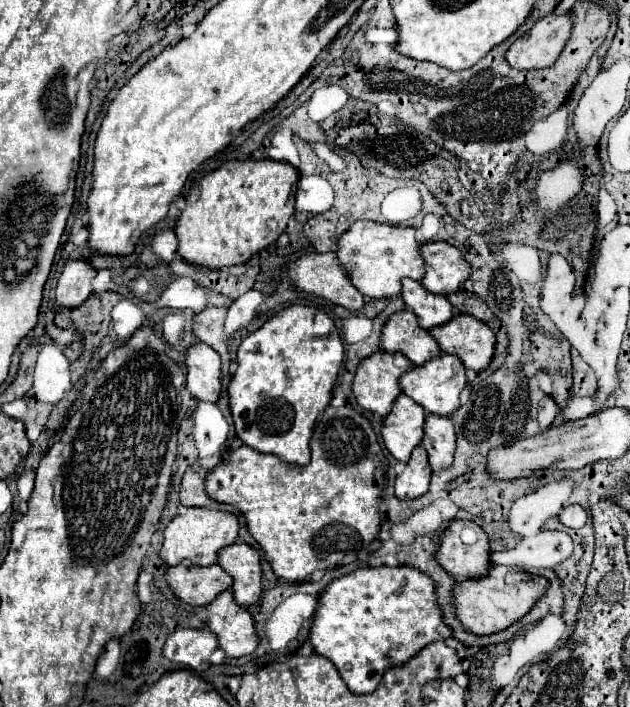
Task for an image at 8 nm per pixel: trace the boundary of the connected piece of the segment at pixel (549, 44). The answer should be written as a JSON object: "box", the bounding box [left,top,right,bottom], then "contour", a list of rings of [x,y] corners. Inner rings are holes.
{"box":[507,12,573,70],"contour":[[[553,12],[553,14],[537,20],[535,26],[525,36],[517,38],[511,44],[511,48],[507,50],[507,62],[517,70],[543,70],[543,68],[553,66],[571,36],[571,28],[573,28],[571,12],[563,12],[563,14]]]}

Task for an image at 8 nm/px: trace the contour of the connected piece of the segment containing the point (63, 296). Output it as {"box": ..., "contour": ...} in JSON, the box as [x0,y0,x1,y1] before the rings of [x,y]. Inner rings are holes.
{"box":[55,260,97,308],"contour":[[[69,260],[65,270],[59,276],[55,302],[61,308],[79,308],[91,294],[91,280],[95,278],[97,270],[93,270],[83,260]]]}

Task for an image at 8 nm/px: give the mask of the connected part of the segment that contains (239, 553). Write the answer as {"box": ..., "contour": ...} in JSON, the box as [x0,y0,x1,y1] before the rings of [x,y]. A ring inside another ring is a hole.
{"box":[219,542,263,608],"contour":[[[235,542],[219,554],[219,566],[233,576],[233,594],[239,606],[249,608],[263,594],[263,570],[259,552],[243,542]]]}

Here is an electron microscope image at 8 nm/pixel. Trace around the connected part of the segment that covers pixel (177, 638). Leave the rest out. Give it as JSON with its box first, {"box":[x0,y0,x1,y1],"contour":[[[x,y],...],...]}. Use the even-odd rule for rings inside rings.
{"box":[163,628,219,672],"contour":[[[183,628],[173,632],[163,648],[163,654],[191,670],[203,672],[209,668],[209,656],[219,648],[217,636],[207,628]]]}

